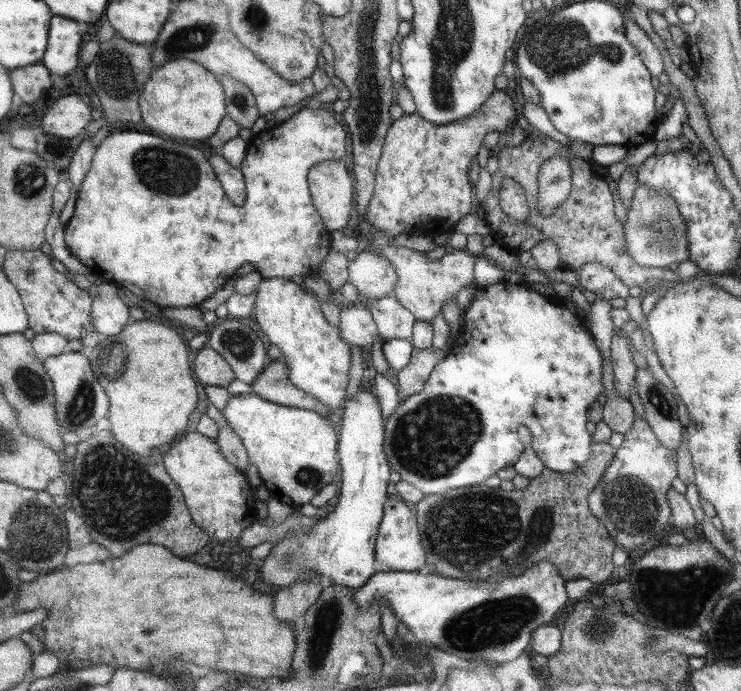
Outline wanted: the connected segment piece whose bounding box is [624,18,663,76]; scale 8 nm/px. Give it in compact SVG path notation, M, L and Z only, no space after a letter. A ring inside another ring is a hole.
M625 18L624 29L625 38L636 47L637 54L640 55L649 74L659 76L663 72L663 63L660 52L654 47L650 38L629 18Z

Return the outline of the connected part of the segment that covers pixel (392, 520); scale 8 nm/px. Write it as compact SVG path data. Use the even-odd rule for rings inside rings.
M390 496L389 500L384 502L383 516L376 537L376 562L384 565L387 571L415 572L425 562L423 543L420 540L420 534L417 534L417 526L415 526L415 516L411 514L411 510L403 504L402 500L391 500Z

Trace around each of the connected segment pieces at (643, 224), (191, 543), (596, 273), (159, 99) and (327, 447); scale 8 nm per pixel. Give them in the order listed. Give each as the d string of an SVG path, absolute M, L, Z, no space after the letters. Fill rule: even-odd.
M637 184L631 202L629 210L627 210L626 221L622 225L624 226L626 251L633 262L636 262L638 266L647 268L674 269L679 262L688 260L687 230L673 199L663 190L655 190L644 184Z
M107 430L94 431L75 448L69 463L74 472L69 492L71 508L87 526L91 540L101 544L111 556L123 556L129 548L145 542L161 544L173 550L173 554L185 556L211 543L211 538L192 521L184 498L177 490L179 487L167 476L168 471L163 470L157 448L153 448L147 458L141 458L123 448ZM85 474L91 474L99 490L91 490L91 480L85 480ZM105 490L109 490L109 498L105 498Z
M586 262L576 270L576 274L579 277L579 288L589 290L598 300L608 302L621 298L625 301L628 297L627 286L621 283L613 271L597 262Z
M187 59L167 61L160 67L154 67L150 73L151 78L145 84L145 94L140 94L140 113L145 116L145 124L153 132L161 132L165 136L175 136L175 140L203 140L216 132L217 126L224 120L227 113L224 90L217 84L217 80L207 72L204 66Z
M255 393L233 394L222 411L226 425L245 447L270 499L299 508L307 504L323 486L331 484L337 472L337 437L331 424L311 410L278 406Z

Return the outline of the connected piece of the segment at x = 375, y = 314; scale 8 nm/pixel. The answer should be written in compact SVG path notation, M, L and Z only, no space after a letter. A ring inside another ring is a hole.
M389 295L367 302L367 310L375 321L377 334L382 341L400 339L410 341L416 317Z

